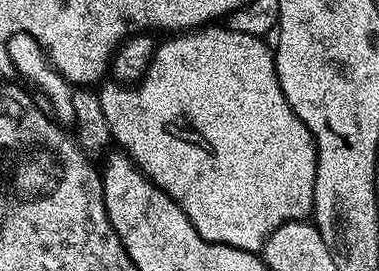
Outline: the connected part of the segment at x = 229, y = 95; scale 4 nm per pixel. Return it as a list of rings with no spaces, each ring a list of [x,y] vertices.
[[[199,27],[193,31],[182,31],[171,41],[157,46],[154,58],[142,80],[136,85],[103,84],[97,90],[100,107],[104,111],[104,119],[108,119],[111,138],[117,143],[121,152],[134,160],[134,166],[156,187],[160,187],[188,215],[192,227],[205,241],[220,243],[228,247],[243,249],[249,253],[258,253],[266,240],[282,224],[289,221],[301,221],[311,216],[314,207],[314,184],[316,183],[316,163],[318,149],[314,146],[314,136],[308,127],[292,111],[288,99],[284,99],[284,91],[278,82],[274,66],[274,50],[261,37],[241,34],[229,27]]]

